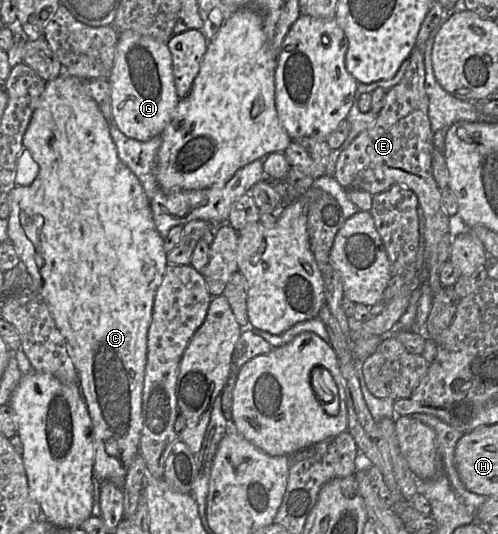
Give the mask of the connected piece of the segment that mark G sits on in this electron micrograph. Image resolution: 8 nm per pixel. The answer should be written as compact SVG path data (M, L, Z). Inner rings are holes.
M126 30L118 35L116 57L109 75L112 122L129 138L138 141L162 134L179 103L166 42Z

